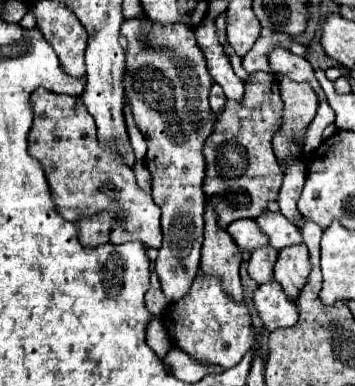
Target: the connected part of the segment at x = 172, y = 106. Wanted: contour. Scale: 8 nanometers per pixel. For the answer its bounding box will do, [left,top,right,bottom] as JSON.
[121,19,215,303]

